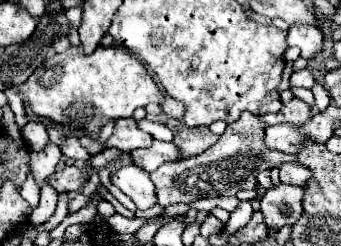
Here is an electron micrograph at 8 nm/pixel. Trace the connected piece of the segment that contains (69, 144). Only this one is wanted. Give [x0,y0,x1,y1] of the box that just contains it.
[60,137,90,161]

